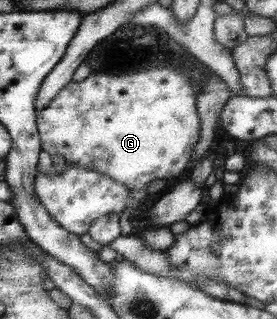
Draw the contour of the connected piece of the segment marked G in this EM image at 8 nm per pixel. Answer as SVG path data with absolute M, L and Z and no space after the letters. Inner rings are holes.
M164 56L159 68L149 68L147 72L135 72L118 79L94 72L82 81L71 81L45 110L38 113L42 147L51 157L62 156L66 165L76 164L99 172L127 187L129 202L123 214L118 216L120 236L135 234L129 218L137 213L141 199L146 196L146 187L159 179L173 181L192 158L200 137L197 94L188 81L189 77L169 66L170 59Z

